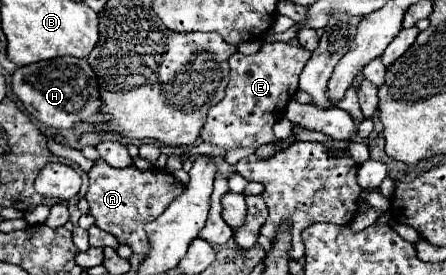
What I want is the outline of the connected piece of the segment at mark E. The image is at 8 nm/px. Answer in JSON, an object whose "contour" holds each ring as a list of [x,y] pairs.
{"contour":[[[263,43],[261,49],[253,55],[233,53],[229,57],[229,85],[225,97],[213,105],[207,113],[205,129],[201,139],[213,147],[231,149],[231,147],[259,147],[275,141],[273,125],[285,115],[287,103],[297,91],[297,79],[311,53],[295,43]]]}

